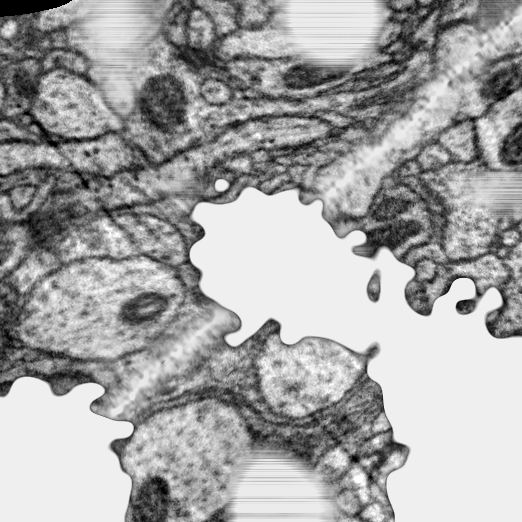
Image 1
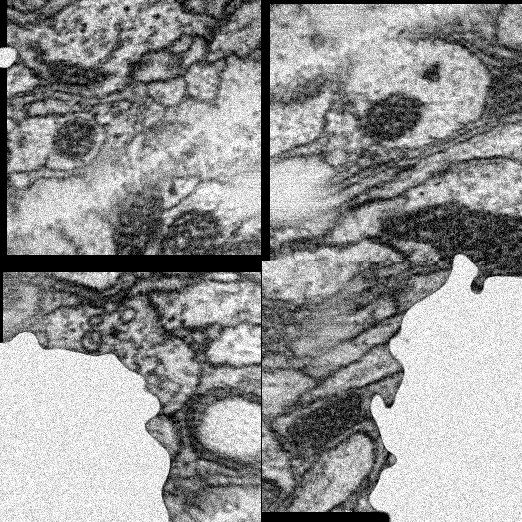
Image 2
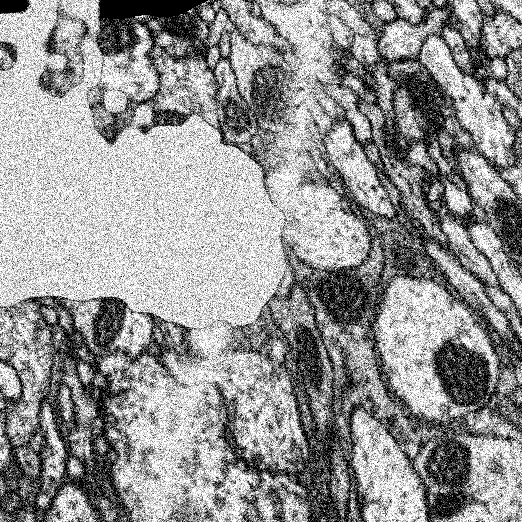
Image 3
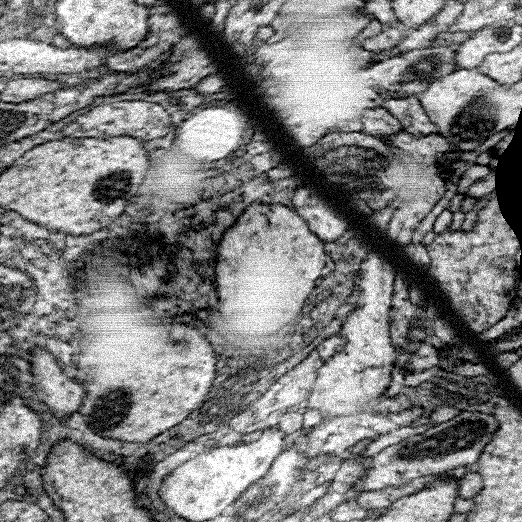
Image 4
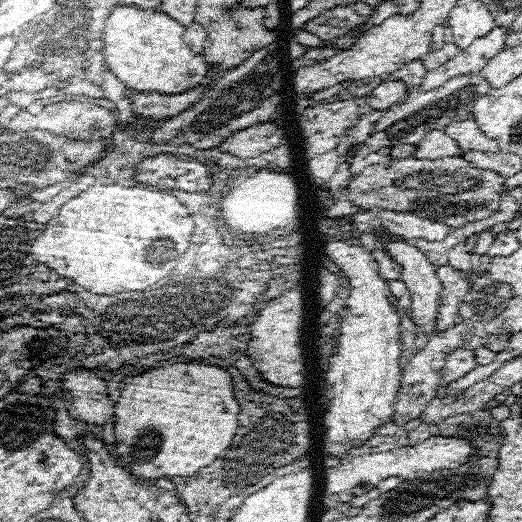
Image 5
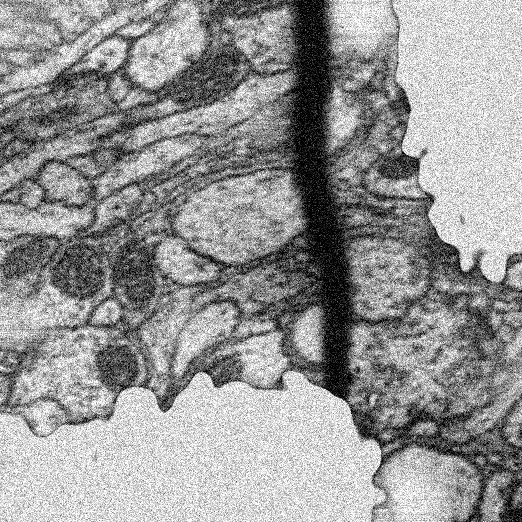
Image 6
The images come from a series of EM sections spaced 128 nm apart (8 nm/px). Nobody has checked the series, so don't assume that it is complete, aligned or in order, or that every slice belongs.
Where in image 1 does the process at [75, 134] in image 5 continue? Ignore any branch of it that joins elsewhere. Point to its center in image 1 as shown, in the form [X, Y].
[21, 197]

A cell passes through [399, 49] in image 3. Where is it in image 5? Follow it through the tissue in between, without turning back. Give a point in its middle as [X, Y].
[418, 274]

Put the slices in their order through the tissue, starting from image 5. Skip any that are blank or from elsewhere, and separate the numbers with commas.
5, 4, 1, 6, 2, 3

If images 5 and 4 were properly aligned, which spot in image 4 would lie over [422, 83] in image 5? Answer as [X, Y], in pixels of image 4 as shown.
[360, 62]

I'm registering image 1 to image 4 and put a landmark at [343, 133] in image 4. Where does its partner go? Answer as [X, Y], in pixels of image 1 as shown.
[398, 178]

